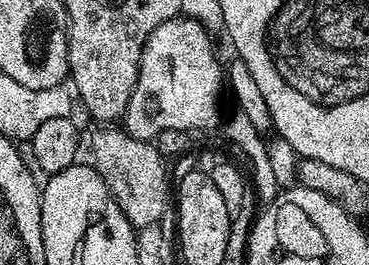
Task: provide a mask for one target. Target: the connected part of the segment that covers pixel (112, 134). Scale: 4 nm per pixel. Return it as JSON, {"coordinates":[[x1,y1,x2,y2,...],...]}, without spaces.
{"coordinates":[[95,127,91,133,93,167,101,175,105,187,113,195,117,207,136,230,149,227,167,212,167,196,172,196,173,185,167,182,168,162,149,141,138,141,119,127]]}

